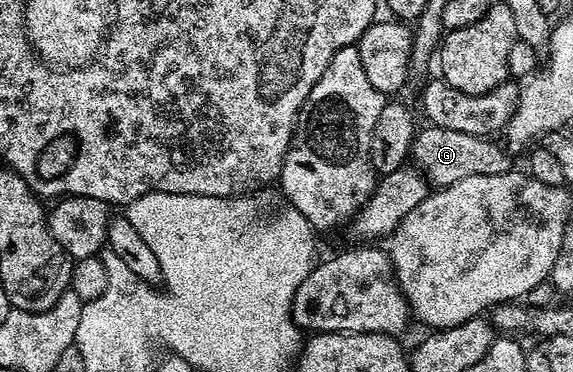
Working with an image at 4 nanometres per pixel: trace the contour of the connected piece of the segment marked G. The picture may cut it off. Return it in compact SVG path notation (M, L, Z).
M431 125L421 126L417 130L416 139L412 143L411 158L415 166L424 172L429 184L437 188L449 187L454 185L454 181L462 181L462 177L471 175L500 175L514 167L509 152L500 143L491 143L484 135L458 133L454 129Z

